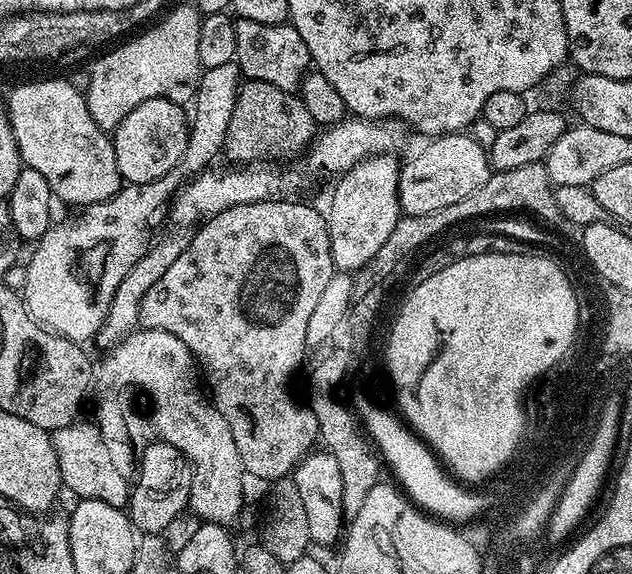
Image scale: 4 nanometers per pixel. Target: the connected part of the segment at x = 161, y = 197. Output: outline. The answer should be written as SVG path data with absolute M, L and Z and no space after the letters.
M232 62L225 66L213 66L206 69L199 77L199 85L195 91L195 98L193 101L193 109L195 108L195 116L190 117L189 131L188 131L188 144L187 149L184 152L184 156L180 161L163 177L157 178L156 181L145 182L144 184L128 184L124 183L120 187L119 193L113 198L109 198L105 202L97 202L96 204L86 205L82 209L83 212L76 220L67 220L64 224L59 222L52 223L51 227L47 229L47 233L43 235L39 241L34 245L35 253L31 256L31 261L26 261L26 267L28 274L26 275L26 283L21 291L23 301L27 303L27 309L31 312L31 317L38 322L38 324L46 326L50 331L57 333L59 336L63 336L66 340L73 340L76 342L84 342L83 340L94 341L98 337L101 326L105 322L105 318L109 314L109 306L113 302L113 294L117 294L117 286L121 286L121 278L125 278L125 274L129 274L129 270L133 270L133 266L147 253L147 249L151 247L153 243L153 237L156 235L155 228L159 228L163 224L163 219L166 221L169 216L169 205L174 201L178 191L187 183L188 180L196 177L201 172L208 171L212 167L211 164L218 156L221 156L223 152L223 143L225 142L225 130L229 130L229 118L233 118L233 106L237 102L237 94L239 93L239 85L241 83L241 73L239 71L239 65Z

